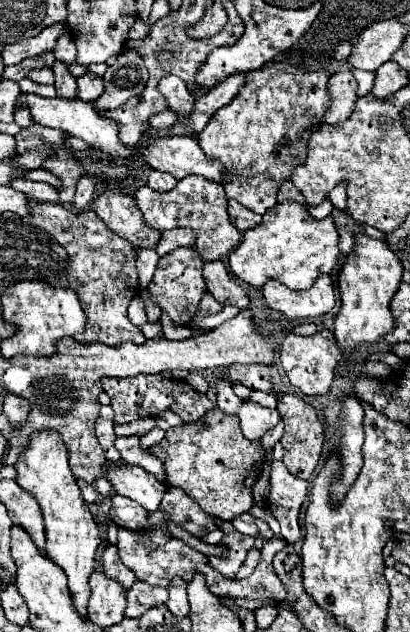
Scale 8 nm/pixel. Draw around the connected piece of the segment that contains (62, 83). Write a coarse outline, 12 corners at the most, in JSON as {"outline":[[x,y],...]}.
{"outline":[[56,61],[54,87],[58,97],[76,99],[78,85],[68,65]]}

